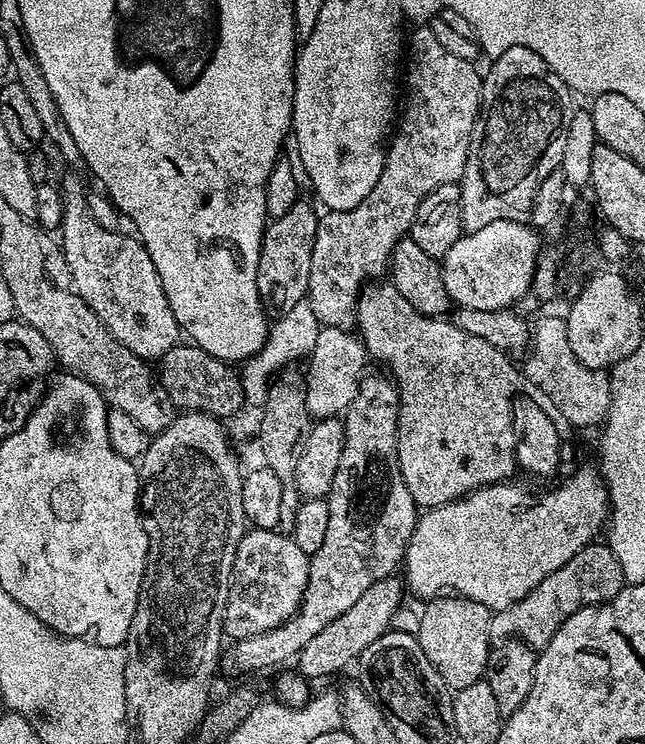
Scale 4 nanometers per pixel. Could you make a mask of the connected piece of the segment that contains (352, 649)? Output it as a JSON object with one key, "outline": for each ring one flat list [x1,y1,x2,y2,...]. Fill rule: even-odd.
{"outline":[[393,574,376,580,374,586,370,586,370,590,366,590,366,594,362,594,362,598,358,598,358,602,350,606,350,610,346,610,346,614,338,614,338,618,334,618,330,626,323,628,313,640,302,646,294,661,299,675,315,682,323,676,332,676,335,672,342,671,347,664,355,665,362,650,366,650,370,642,374,642,383,632,393,627,392,619,395,618,404,596,406,597,406,588,399,575]]}

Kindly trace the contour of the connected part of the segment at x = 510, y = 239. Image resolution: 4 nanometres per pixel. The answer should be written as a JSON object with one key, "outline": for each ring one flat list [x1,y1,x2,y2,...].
{"outline":[[520,220,490,222,482,230,465,232,442,258,448,299,453,305,475,310,511,309,529,295,534,270,542,255,541,233]]}

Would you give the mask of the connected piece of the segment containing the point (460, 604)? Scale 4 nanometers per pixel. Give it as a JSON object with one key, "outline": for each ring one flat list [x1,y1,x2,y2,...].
{"outline":[[441,594,423,605,424,613,420,616,418,639,422,654,430,658,430,666,442,674,442,682,453,693,474,686,474,682,484,679,488,665,488,654,494,647,492,640,492,609,482,606,465,596]]}

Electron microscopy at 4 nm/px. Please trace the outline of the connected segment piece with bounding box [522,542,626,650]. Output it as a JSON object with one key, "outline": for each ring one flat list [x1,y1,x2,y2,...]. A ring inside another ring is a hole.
{"outline":[[593,542,588,544,566,562,550,578,544,578,522,601,524,608,524,632,522,638,534,649,545,648,558,634,562,622,570,618,570,614,578,614,578,610,605,604,615,598,626,586,622,566,618,566,618,558,607,543]]}

